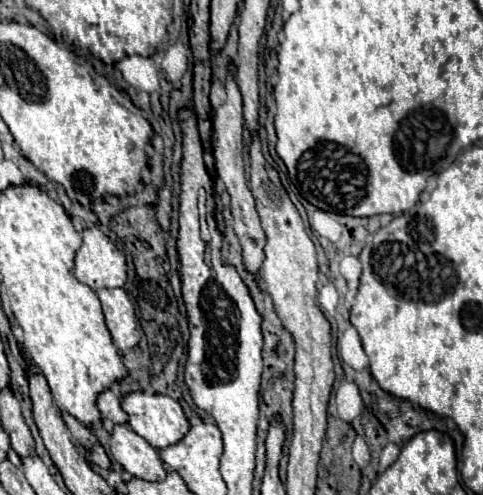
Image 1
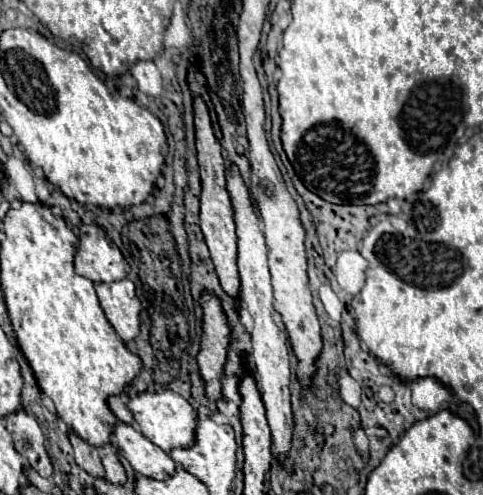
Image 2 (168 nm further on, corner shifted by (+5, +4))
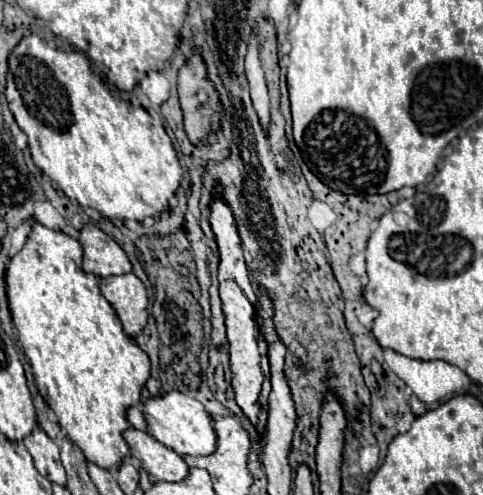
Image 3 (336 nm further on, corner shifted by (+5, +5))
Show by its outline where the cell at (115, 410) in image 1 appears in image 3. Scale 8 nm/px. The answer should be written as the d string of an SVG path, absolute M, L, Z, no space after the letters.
M130 407L130 409L128 409L128 421L130 421L130 425L132 425L134 429L138 429L138 431L146 431L146 429L148 429L146 419L144 419L140 407Z

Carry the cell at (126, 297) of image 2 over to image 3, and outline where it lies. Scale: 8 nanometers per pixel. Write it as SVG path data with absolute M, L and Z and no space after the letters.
M134 273L100 279L100 291L116 309L124 331L130 337L138 335L146 327L148 293L144 283Z

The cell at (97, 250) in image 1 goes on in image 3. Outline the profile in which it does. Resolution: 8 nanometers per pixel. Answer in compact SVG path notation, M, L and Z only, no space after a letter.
M86 223L80 229L80 243L84 247L82 269L86 273L96 277L110 277L132 271L132 265L120 245L94 223Z

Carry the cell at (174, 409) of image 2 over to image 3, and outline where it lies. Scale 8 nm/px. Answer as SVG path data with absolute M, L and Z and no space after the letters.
M170 391L164 397L148 399L142 405L142 413L148 421L148 433L162 445L174 449L178 455L210 455L216 451L216 431L212 425L212 417L192 395Z

